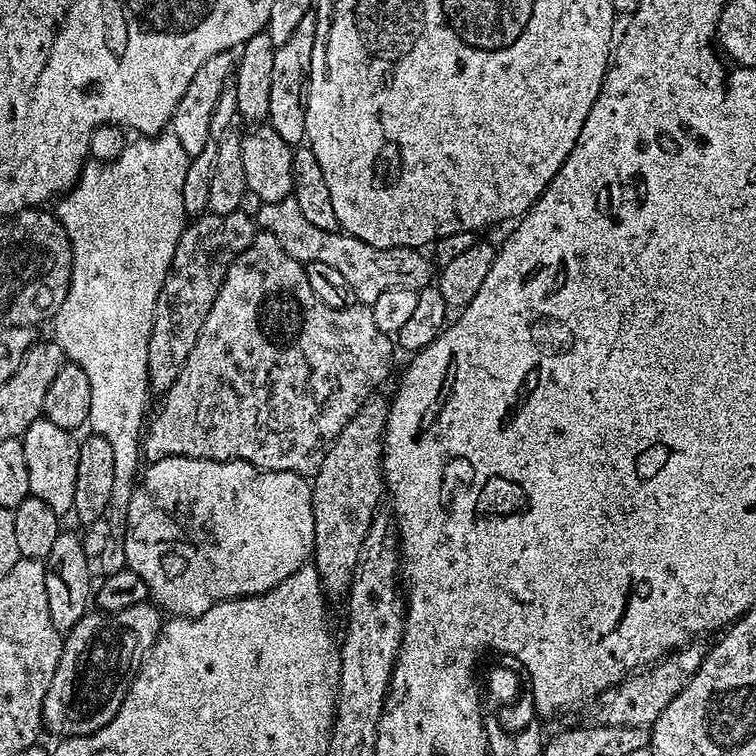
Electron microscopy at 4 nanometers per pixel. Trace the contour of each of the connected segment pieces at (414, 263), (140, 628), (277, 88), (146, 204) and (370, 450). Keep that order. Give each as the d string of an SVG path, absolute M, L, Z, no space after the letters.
M294 199L282 202L270 202L260 204L254 212L254 220L259 231L274 234L278 238L278 246L290 254L290 258L301 261L304 264L310 262L326 262L339 270L350 282L350 290L354 290L359 303L370 306L385 290L395 288L421 288L429 287L434 280L434 268L423 255L423 251L415 248L375 248L358 238L349 236L343 230L331 232L330 230L318 230L302 215L302 209Z
M145 602L138 606L126 606L126 610L117 612L93 611L83 616L64 636L62 658L58 658L58 670L54 670L54 678L50 678L50 686L46 690L46 698L42 702L42 724L56 735L56 738L69 736L88 736L92 732L102 730L118 714L124 701L124 695L136 677L140 662L149 648L160 637L162 612L155 603Z
M307 12L298 21L294 34L286 42L276 45L274 70L270 81L270 114L267 123L282 137L282 142L300 146L306 140L306 106L304 105L310 78L310 58L314 58L316 13Z
M165 130L160 135L151 138L136 138L133 144L132 141L125 143L122 154L118 154L118 158L112 160L110 164L112 165L112 208L116 208L116 200L120 200L120 208L124 208L124 212L120 212L120 224L112 224L112 228L116 228L116 232L128 232L128 244L124 244L124 240L120 240L120 248L112 248L112 252L96 252L96 296L69 296L69 294L66 294L62 306L56 311L54 317L54 325L56 324L54 339L56 343L62 346L65 357L71 363L82 366L82 370L86 370L86 378L90 378L90 414L88 415L87 427L95 435L106 438L110 450L114 453L114 490L110 490L110 502L103 515L104 520L109 523L109 544L107 553L102 560L106 566L105 569L108 570L121 567L124 558L124 535L126 534L126 522L128 521L128 507L138 483L138 473L142 468L142 433L146 428L146 412L144 416L144 410L148 406L148 396L150 397L148 343L150 342L150 330L154 322L154 306L158 302L162 282L168 277L168 268L172 265L174 250L178 246L178 238L184 233L186 227L186 213L182 206L182 182L186 182L189 159L186 150L182 150L182 142L178 142L178 138L171 130Z
M373 398L368 400L346 422L342 434L330 446L326 458L322 458L322 466L311 481L312 486L312 513L314 514L314 567L320 575L320 585L324 587L329 597L343 597L352 584L354 566L358 566L358 550L366 538L372 525L372 517L377 515L380 504L380 495L385 495L384 486L384 427L388 421L387 399Z

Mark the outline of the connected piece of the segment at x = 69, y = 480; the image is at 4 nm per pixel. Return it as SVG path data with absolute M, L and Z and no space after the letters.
M41 418L25 430L22 439L26 450L26 470L30 470L31 495L42 498L56 516L67 517L74 506L74 482L78 478L80 446L77 437L62 430L62 426L54 426L54 422Z

